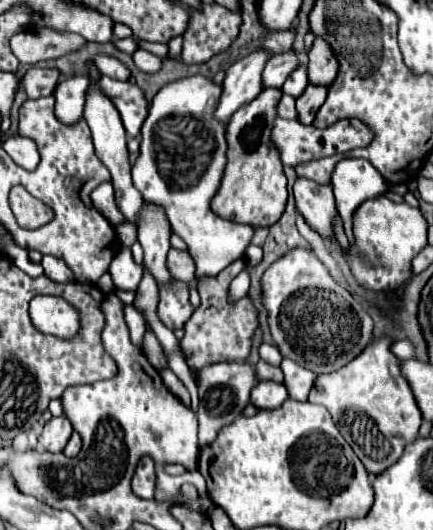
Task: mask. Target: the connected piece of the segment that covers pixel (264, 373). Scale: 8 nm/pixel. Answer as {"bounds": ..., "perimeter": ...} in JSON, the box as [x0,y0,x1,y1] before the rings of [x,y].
{"bounds":[255,360,283,382],"perimeter":[[[261,360],[261,362],[255,366],[255,370],[257,370],[259,380],[275,380],[275,382],[283,382],[283,372],[279,370],[279,366],[271,366],[271,364],[267,364],[267,362]]]}

